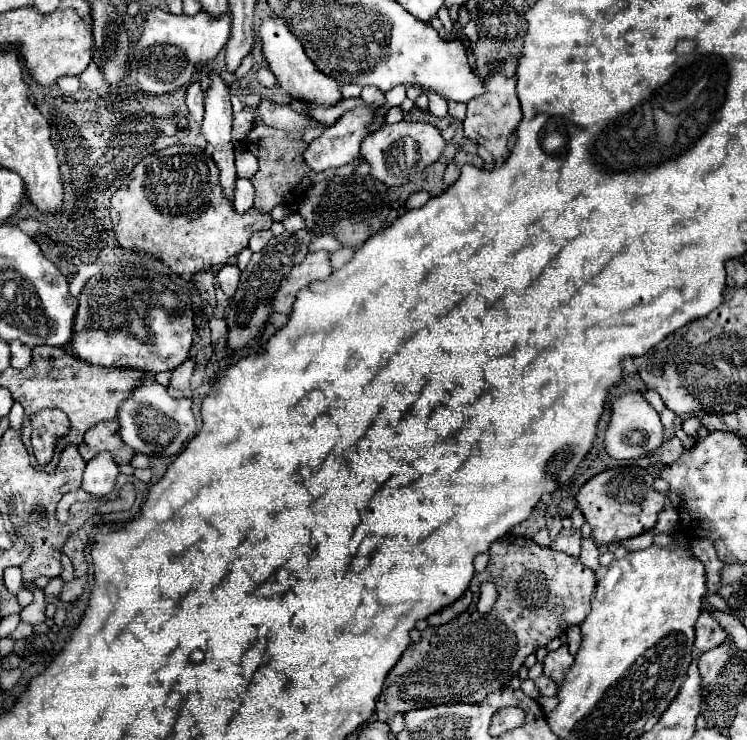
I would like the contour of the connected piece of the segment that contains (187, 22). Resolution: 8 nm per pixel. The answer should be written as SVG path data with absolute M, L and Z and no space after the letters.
M161 8L151 10L145 16L141 38L133 52L139 86L149 94L167 94L187 86L195 74L195 64L213 60L229 42L231 24L231 12L223 12L219 16L211 16L207 12L197 12L195 16L175 16Z

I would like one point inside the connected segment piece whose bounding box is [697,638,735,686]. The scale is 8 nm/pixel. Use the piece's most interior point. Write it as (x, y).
(710, 663)

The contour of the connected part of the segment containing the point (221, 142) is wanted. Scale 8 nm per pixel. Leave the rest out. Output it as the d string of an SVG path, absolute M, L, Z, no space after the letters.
M209 72L209 88L205 90L205 118L203 118L203 134L207 142L215 146L213 158L221 172L221 186L225 186L225 194L233 198L235 190L235 164L233 164L233 144L231 144L231 90L225 80L217 72Z

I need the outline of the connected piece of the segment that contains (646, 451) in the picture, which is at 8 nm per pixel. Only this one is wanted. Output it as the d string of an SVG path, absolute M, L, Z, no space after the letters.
M631 392L623 398L615 400L611 406L611 422L605 432L605 450L611 458L617 460L637 460L653 454L665 440L665 432L659 420L659 414L651 408L651 404L639 394Z

